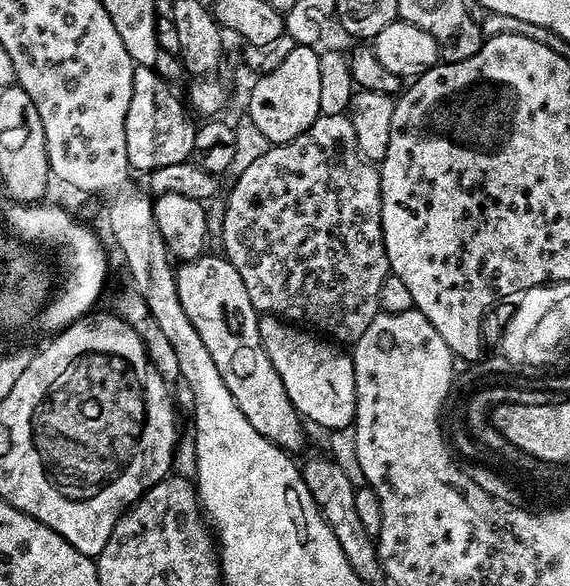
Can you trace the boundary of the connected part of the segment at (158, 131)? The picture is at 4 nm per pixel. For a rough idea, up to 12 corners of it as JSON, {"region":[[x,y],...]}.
{"region":[[143,66],[124,124],[135,171],[194,153],[175,87]]}

